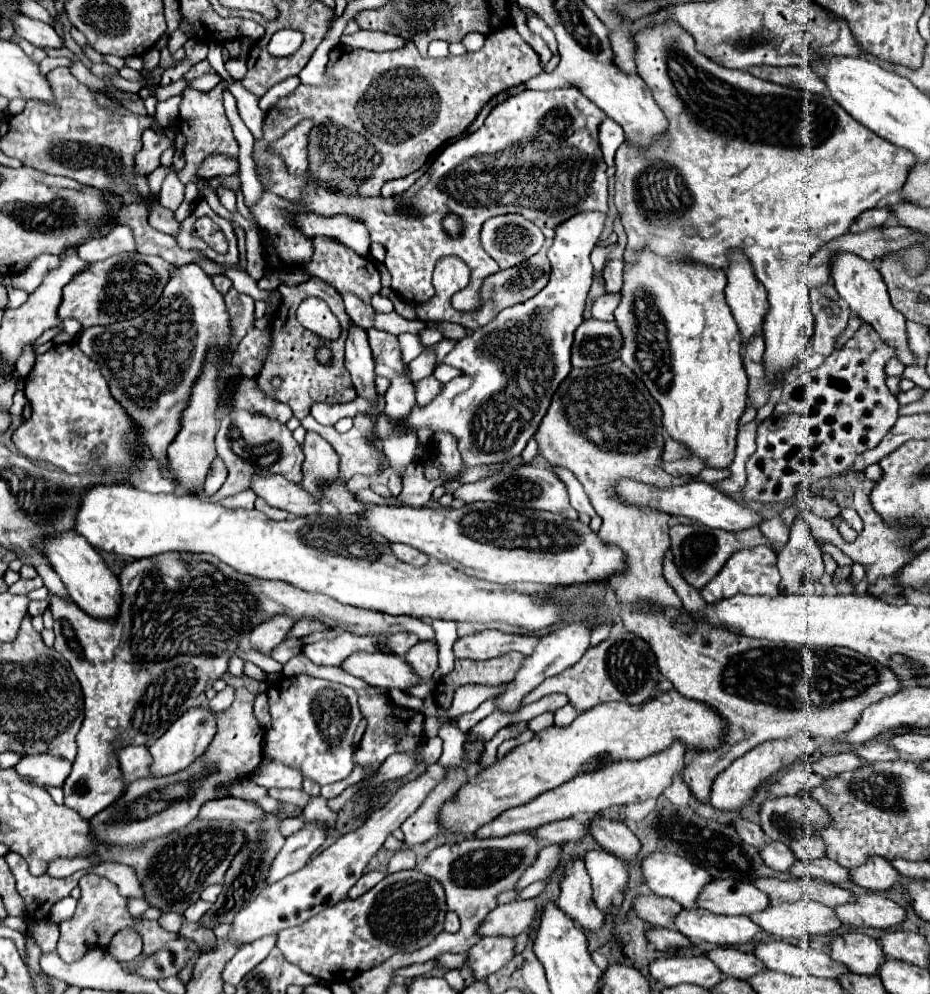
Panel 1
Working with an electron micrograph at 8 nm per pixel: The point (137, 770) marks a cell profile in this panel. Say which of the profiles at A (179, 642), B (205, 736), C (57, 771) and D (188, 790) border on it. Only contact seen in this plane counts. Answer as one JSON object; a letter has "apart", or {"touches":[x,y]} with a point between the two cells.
{"A":{"touches":[126,746]},"B":{"touches":[151,760]},"C":"apart","D":{"touches":[140,778]}}

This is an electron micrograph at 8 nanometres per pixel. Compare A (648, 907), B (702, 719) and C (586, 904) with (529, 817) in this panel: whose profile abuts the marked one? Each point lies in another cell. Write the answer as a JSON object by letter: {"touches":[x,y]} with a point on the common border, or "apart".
{"A":"apart","B":{"touches":[582,773]},"C":"apart"}

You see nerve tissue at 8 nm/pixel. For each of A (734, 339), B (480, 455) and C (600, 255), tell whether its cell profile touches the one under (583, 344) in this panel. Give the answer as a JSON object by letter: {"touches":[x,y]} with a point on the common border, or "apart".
{"A":{"touches":[621,337]},"B":{"touches":[572,343]},"C":"apart"}

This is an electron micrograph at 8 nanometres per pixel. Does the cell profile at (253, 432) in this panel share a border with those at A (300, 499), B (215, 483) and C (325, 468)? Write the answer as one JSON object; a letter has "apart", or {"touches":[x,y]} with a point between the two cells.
{"A":{"touches":[273,475]},"B":{"touches":[226,476]},"C":{"touches":[302,463]}}

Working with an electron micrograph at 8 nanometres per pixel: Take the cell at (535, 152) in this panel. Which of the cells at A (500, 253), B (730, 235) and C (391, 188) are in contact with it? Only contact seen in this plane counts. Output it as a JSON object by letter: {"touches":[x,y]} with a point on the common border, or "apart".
{"A":{"touches":[501,215]},"B":{"touches":[599,143]},"C":{"touches":[410,186]}}

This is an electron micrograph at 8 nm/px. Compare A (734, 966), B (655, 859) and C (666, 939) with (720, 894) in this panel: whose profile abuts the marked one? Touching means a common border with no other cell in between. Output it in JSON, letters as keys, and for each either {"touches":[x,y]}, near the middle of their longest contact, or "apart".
{"A":"apart","B":{"touches":[700,891]},"C":"apart"}

